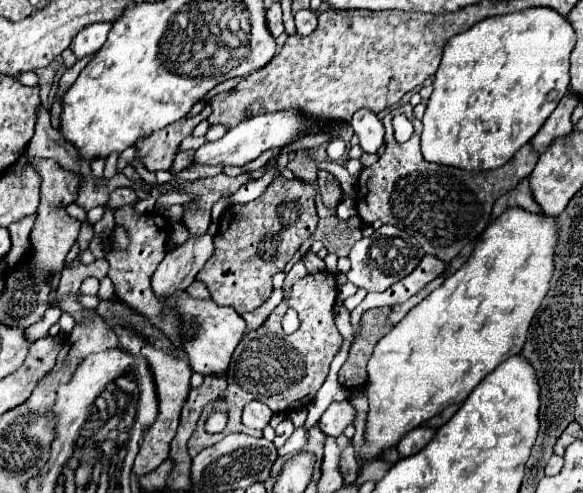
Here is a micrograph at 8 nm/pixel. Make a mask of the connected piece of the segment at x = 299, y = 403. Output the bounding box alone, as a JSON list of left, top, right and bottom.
[188,273,344,457]

